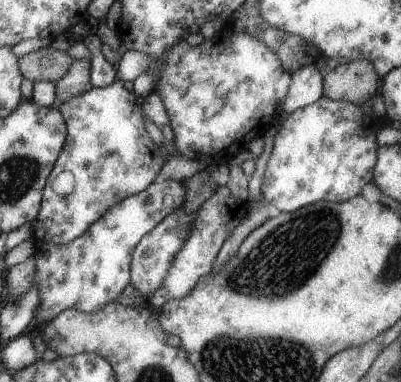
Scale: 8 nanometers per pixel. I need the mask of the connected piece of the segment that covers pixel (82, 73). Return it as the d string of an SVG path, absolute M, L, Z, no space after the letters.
M91 59L74 60L67 74L61 80L55 82L56 102L51 107L57 108L59 103L64 103L67 99L75 98L93 87L90 81L91 62Z

